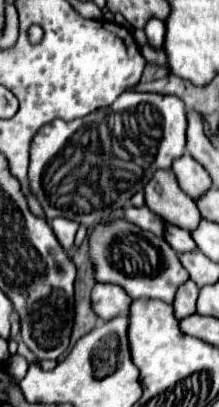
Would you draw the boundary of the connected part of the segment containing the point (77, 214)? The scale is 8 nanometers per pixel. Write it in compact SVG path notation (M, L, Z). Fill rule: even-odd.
M126 91L108 109L98 109L70 123L56 119L44 125L32 139L28 189L32 195L38 197L48 221L52 221L54 217L66 217L90 227L100 219L108 217L114 209L124 207L134 193L138 193L140 189L144 189L144 185L148 185L148 181L154 177L158 169L172 167L172 161L184 153L186 115L188 113L184 101L174 95Z

